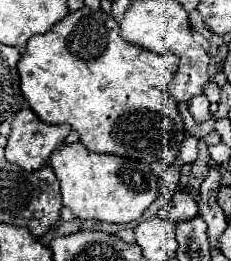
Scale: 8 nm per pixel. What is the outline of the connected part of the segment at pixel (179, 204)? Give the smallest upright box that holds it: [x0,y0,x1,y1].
[167,186,197,222]

